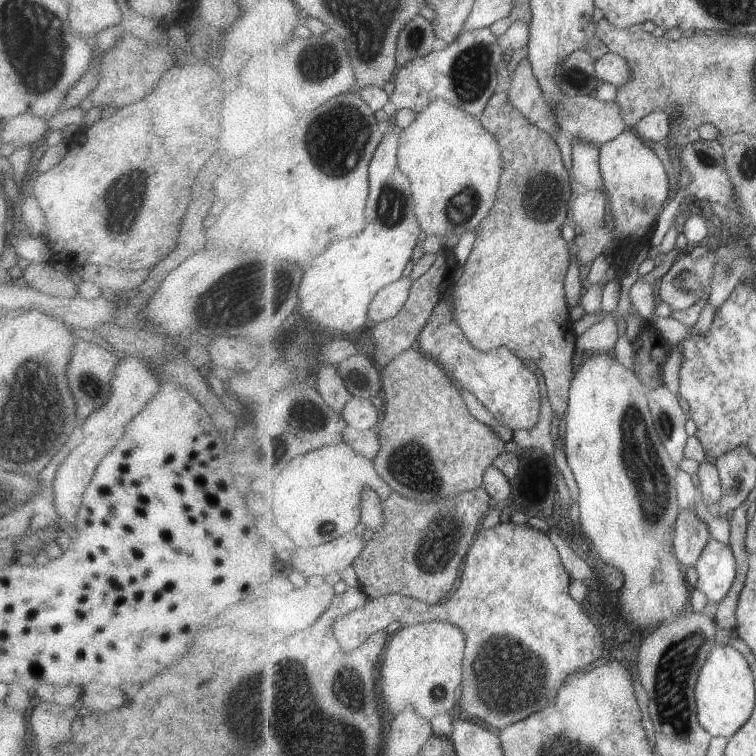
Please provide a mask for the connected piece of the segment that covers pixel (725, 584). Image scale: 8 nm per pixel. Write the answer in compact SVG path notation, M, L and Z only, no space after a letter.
M710 540L696 570L698 580L692 588L705 594L710 602L720 603L737 578L737 558L731 544Z

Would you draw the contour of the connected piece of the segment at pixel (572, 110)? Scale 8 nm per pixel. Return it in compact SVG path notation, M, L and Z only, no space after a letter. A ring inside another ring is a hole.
M594 95L574 96L567 100L561 100L559 104L555 104L555 112L557 112L557 122L559 127L571 141L587 140L591 144L603 144L617 138L625 129L629 128L625 118L623 118L623 110L621 106L614 100L613 102L602 101Z

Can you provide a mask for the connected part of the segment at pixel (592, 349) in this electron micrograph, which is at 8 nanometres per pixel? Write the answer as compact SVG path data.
M614 312L609 316L603 316L597 324L577 337L576 352L581 352L585 356L592 353L613 354L617 338L619 338L619 326Z

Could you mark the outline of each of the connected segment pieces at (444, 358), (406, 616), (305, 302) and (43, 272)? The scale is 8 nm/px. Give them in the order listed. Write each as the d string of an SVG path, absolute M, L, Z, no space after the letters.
M454 288L452 293L449 290L447 294L451 294L452 302L449 304L446 300L442 300L435 307L434 314L431 315L427 326L421 330L417 339L416 345L419 352L429 354L437 364L441 365L441 368L449 371L453 379L456 379L463 389L473 394L501 425L511 430L535 428L539 422L541 400L543 400L537 376L509 347L496 348L491 352L475 348L467 340L453 312Z
M498 522L490 529L481 528L479 536L471 544L465 564L467 566L463 570L459 588L439 604L427 604L399 593L386 594L381 598L367 598L361 607L346 612L345 616L339 616L331 626L345 652L353 652L392 622L399 622L402 627L424 622L448 622L460 626L467 635L463 660L463 693L459 699L463 716L470 716L471 721L479 720L479 724L490 724L491 728L502 731L547 708L559 694L559 688L567 676L601 658L603 636L585 614L581 602L569 594L571 574L561 562L557 546L545 532L532 528L528 523Z
M396 121L389 124L385 129L382 143L378 146L374 159L371 161L371 200L367 200L367 228L355 238L337 240L335 244L327 246L323 254L319 254L313 260L313 264L307 268L301 280L296 313L300 313L305 320L315 324L316 332L328 332L336 338L340 337L340 334L360 332L369 319L370 304L375 296L389 284L401 280L405 266L411 262L411 254L419 242L421 228L417 224L418 217L415 214L415 202L411 196L411 184L407 176L397 168L401 136L403 136L403 128L399 128Z
M24 263L22 265L22 276L31 288L59 298L76 296L75 284L67 278L67 275L55 270L47 263Z

